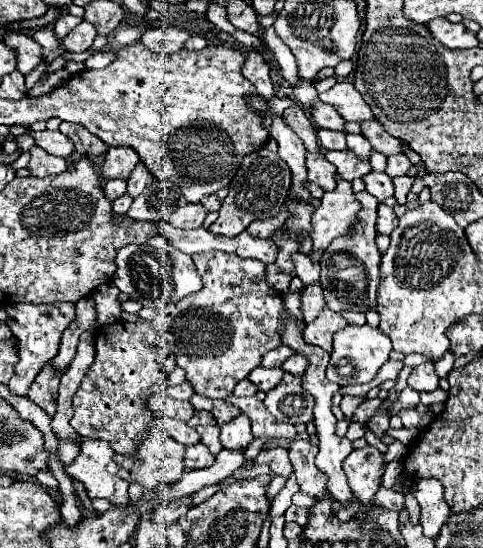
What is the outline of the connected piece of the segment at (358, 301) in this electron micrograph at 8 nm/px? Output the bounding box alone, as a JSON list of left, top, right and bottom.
[321,190,381,312]

